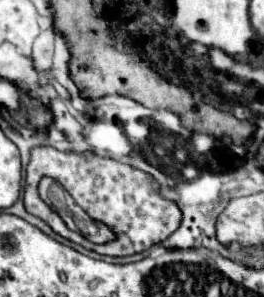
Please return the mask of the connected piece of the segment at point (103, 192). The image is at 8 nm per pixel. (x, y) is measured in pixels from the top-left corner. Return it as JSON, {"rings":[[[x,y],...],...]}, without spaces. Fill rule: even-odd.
{"rings":[[[50,146],[32,150],[32,158],[26,168],[24,206],[30,214],[48,222],[50,228],[56,234],[60,234],[62,238],[68,238],[88,250],[94,250],[98,254],[108,254],[108,256],[132,256],[136,252],[142,252],[154,244],[164,242],[180,226],[178,206],[174,202],[164,200],[158,194],[158,184],[148,174],[134,170],[128,164],[120,164],[116,160],[98,158],[94,154],[60,152]],[[44,176],[56,178],[70,192],[70,196],[80,204],[80,208],[84,212],[88,212],[88,216],[92,220],[104,222],[116,234],[116,238],[106,244],[92,244],[82,234],[68,230],[68,226],[62,222],[62,218],[48,206],[44,206],[44,202],[38,198],[36,186],[38,186],[40,178],[44,178]]]}

